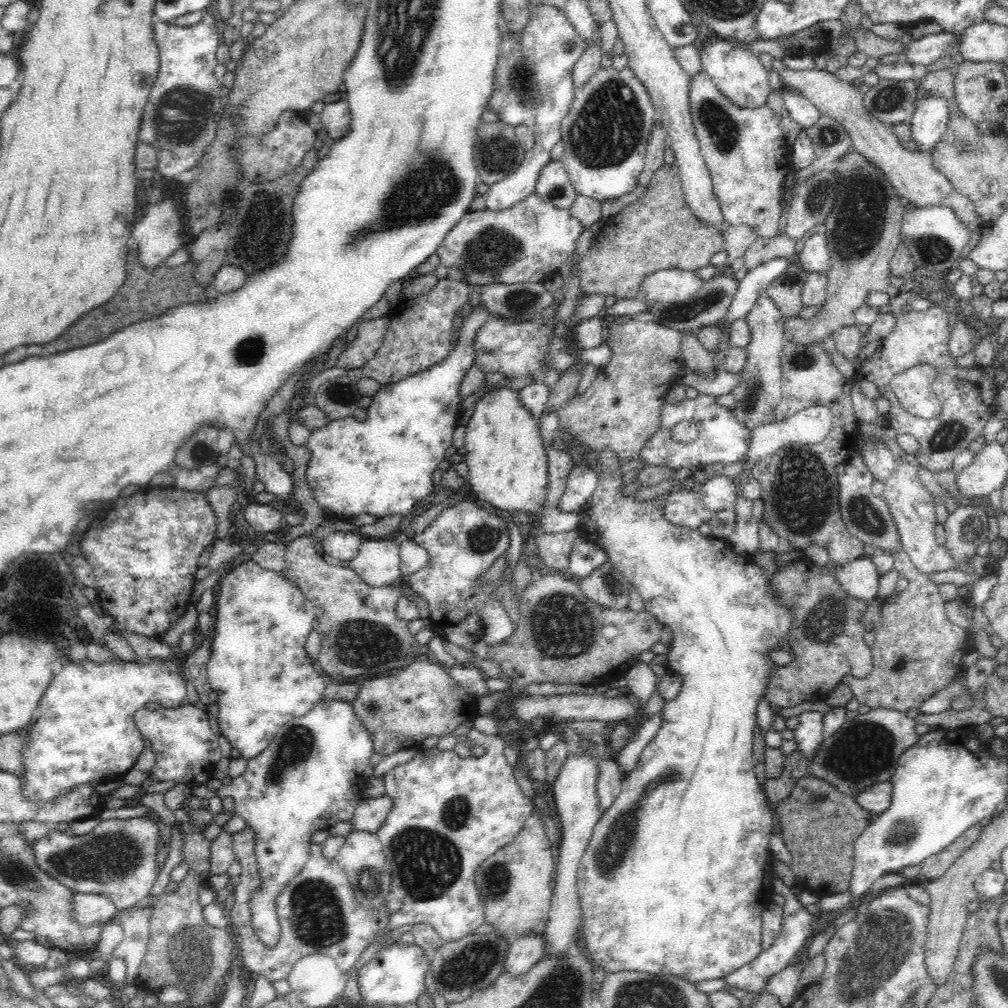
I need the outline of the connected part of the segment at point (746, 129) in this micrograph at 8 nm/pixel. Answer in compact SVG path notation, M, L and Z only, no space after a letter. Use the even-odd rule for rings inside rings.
M702 70L691 76L689 99L700 152L710 171L725 224L747 224L758 229L758 237L782 234L781 204L788 185L786 176L793 166L788 156L789 144L780 129L780 118L768 104L756 110L736 107L720 94L720 89Z

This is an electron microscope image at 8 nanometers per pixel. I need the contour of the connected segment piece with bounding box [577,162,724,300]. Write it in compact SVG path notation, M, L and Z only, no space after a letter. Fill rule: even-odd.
M674 162L671 165L664 163L652 175L652 178L647 185L646 192L644 192L640 198L625 206L617 215L610 216L605 220L604 226L595 235L592 248L586 252L586 256L584 256L584 258L582 258L582 260L580 260L580 262L577 264L578 275L581 278L581 283L579 286L581 287L582 292L584 292L586 295L606 294L608 296L616 296L616 298L619 300L636 299L639 297L638 290L640 290L640 284L642 284L642 280L644 280L648 274L652 274L652 272L658 272L660 270L670 269L680 269L687 271L698 270L698 268L710 265L712 254L716 254L716 252L720 252L720 250L724 251L723 230L716 230L712 227L704 226L704 223L700 222L700 219L696 218L696 215L692 214L692 211L688 210L688 205L686 205L684 200L684 191L682 190L680 171L678 171L678 163Z

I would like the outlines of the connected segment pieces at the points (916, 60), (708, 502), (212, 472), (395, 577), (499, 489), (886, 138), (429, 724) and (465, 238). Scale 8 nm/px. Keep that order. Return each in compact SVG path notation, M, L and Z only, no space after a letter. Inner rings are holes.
M941 31L940 33L930 34L917 40L912 40L906 46L906 60L911 65L922 64L928 66L942 58L944 54L952 54L954 46L957 44L956 33Z
M716 473L714 478L706 479L701 488L701 495L704 504L713 513L719 510L735 510L737 486L733 478Z
M174 463L168 468L168 472L174 475L175 486L188 492L205 492L216 486L214 478L220 474L220 470L224 470L224 467L217 464L200 466L196 470L186 470Z
M364 539L358 556L348 564L366 584L381 588L382 585L400 582L402 577L399 569L400 560L398 543L391 540Z
M496 388L482 395L476 402L465 435L461 452L469 468L466 479L479 502L498 512L510 514L517 510L518 520L538 518L534 512L544 504L547 494L547 455L539 421L522 407L518 392Z
M772 58L771 66L788 89L792 89L805 96L818 108L821 117L829 117L838 121L849 134L852 141L852 150L859 152L864 158L874 163L882 172L888 182L892 183L894 191L908 201L909 206L926 208L929 206L944 206L954 209L958 219L971 231L983 233L985 225L976 213L974 203L956 192L949 178L943 172L933 167L932 155L929 152L912 152L906 150L898 137L892 131L892 126L880 122L865 108L864 93L860 92L857 84L840 82L834 74L828 74L825 69L788 70L779 58Z
M416 658L410 659L404 668L363 679L351 705L370 732L373 751L382 756L414 748L428 736L452 734L464 721L479 714L475 695L466 693L443 664Z
M534 192L524 200L521 200L516 206L507 208L503 211L494 212L490 209L486 209L478 212L466 212L466 214L464 214L464 216L462 216L460 220L458 220L456 224L446 232L446 236L444 236L444 240L441 241L436 253L440 257L441 264L447 268L457 266L457 268L462 270L461 276L463 276L465 282L471 286L474 284L492 284L492 282L497 282L498 284L522 284L522 282L543 283L544 281L550 280L550 278L558 272L560 266L573 255L577 240L579 239L583 228L583 224L580 224L580 221L576 220L576 217L573 216L570 209L556 208L556 205L552 204L552 201L545 201L540 195L538 195L538 193Z

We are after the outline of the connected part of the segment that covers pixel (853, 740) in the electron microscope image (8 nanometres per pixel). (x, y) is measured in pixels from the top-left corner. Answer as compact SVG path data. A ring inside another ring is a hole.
M888 708L871 709L865 714L859 714L852 720L847 720L844 726L834 736L825 737L818 752L809 761L808 770L824 782L832 784L846 796L858 796L872 785L891 779L898 759L907 748L919 741L914 731L916 724L930 722L918 713L914 718Z

